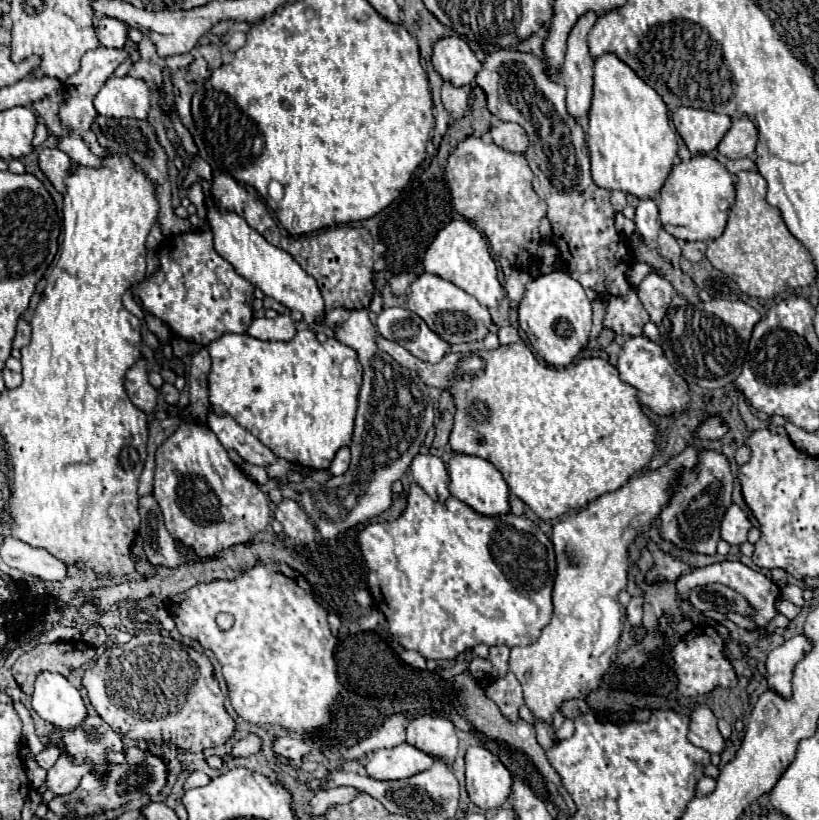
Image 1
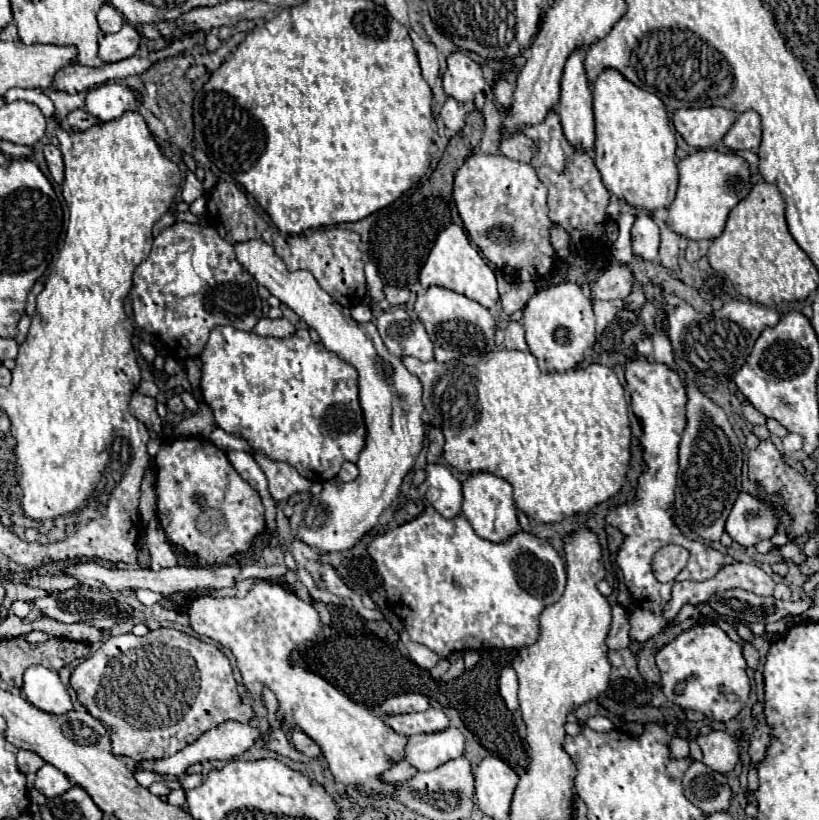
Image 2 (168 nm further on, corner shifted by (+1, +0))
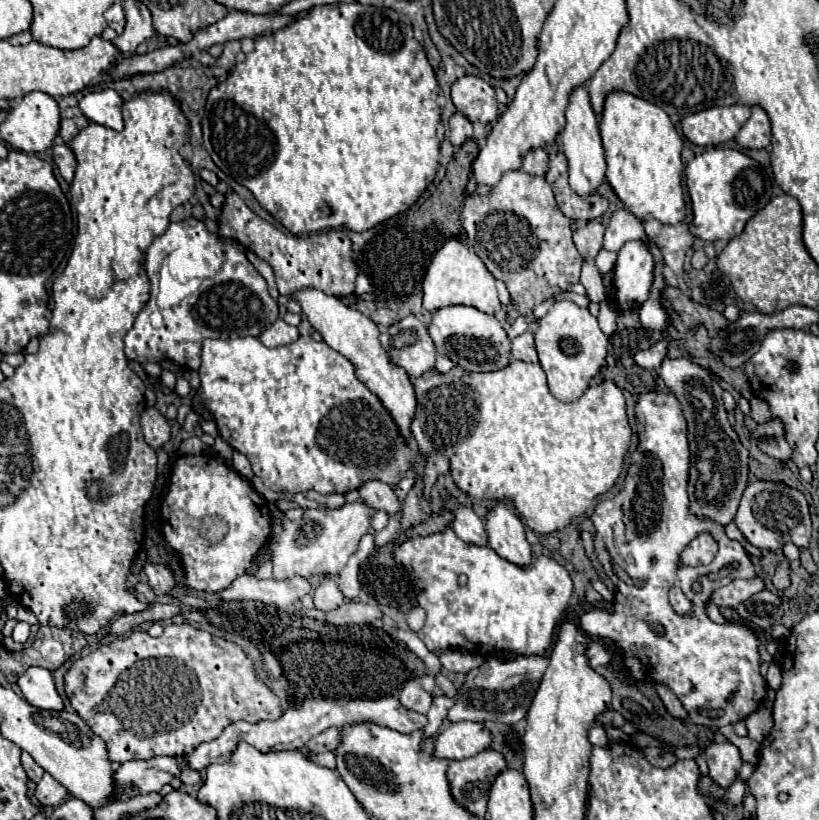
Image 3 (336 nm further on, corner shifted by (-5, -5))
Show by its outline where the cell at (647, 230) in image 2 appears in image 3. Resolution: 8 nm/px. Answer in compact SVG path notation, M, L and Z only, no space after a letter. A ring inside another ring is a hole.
M629 241L619 249L613 269L613 291L607 297L613 309L637 309L651 291L653 255L641 241Z

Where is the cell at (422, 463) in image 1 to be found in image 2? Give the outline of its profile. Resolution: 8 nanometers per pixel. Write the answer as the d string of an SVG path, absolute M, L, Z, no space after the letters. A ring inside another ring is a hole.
M427 464L427 478L419 486L419 496L431 504L441 516L453 518L461 514L461 482L443 464Z

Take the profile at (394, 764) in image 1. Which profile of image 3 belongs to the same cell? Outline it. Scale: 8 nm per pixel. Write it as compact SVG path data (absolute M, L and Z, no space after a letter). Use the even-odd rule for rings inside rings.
M459 721L451 723L439 733L435 741L435 755L443 759L467 759L491 747L491 733L483 723Z

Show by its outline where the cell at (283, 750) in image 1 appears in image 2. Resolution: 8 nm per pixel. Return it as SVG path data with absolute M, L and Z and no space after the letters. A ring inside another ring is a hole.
M293 730L293 734L291 734L291 744L299 750L299 752L303 752L305 756L309 756L309 758L317 758L317 756L321 756L321 750L319 750L319 746L307 736L307 734L303 734L301 730Z

